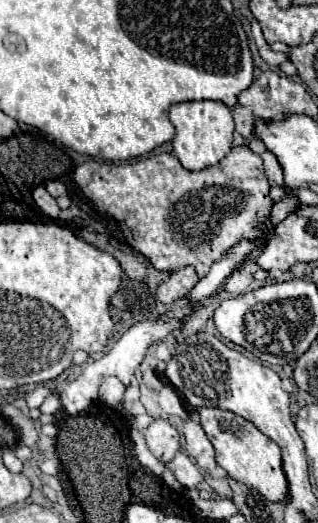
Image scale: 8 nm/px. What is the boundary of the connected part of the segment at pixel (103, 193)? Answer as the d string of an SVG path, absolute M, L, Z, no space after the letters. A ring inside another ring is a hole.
M245 145L233 147L231 153L225 155L217 165L201 171L187 171L175 155L159 153L123 165L99 161L81 163L75 167L73 181L87 199L91 199L99 209L107 211L119 221L127 243L145 255L157 271L175 273L185 265L193 265L199 279L203 279L211 265L223 259L227 251L239 241L255 241L261 235L259 227L265 223L273 207L273 199L269 197L271 187L263 171L263 161Z

